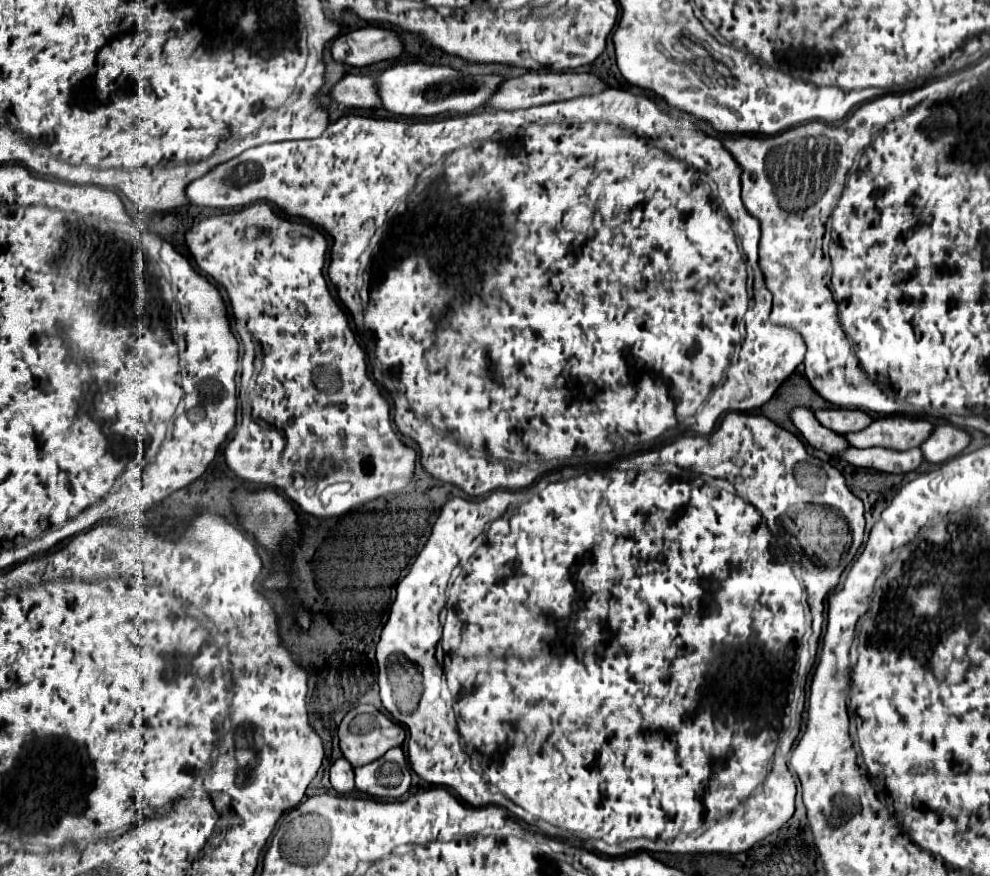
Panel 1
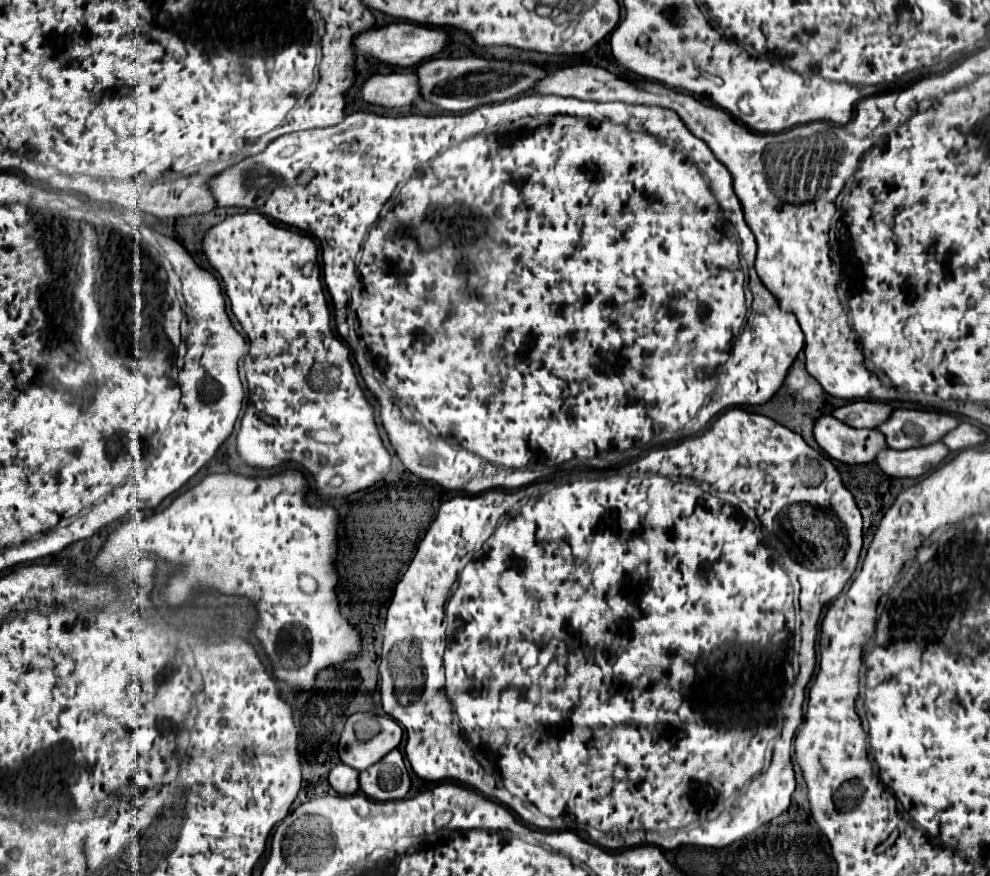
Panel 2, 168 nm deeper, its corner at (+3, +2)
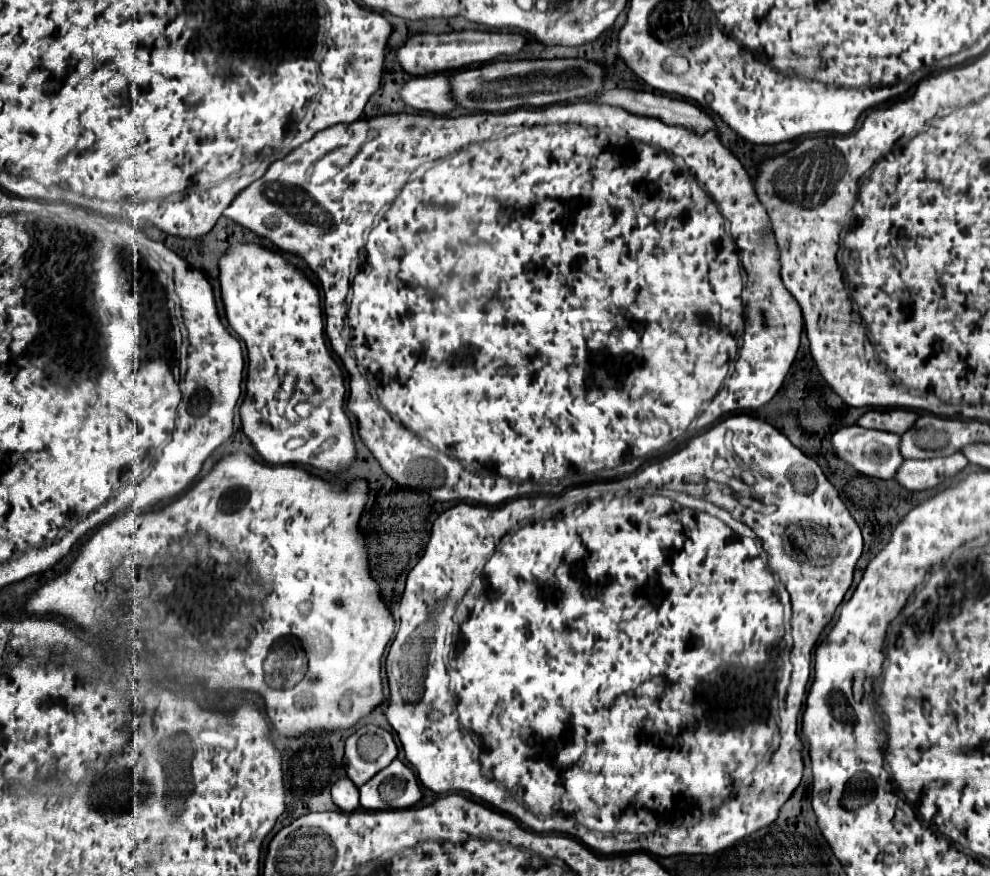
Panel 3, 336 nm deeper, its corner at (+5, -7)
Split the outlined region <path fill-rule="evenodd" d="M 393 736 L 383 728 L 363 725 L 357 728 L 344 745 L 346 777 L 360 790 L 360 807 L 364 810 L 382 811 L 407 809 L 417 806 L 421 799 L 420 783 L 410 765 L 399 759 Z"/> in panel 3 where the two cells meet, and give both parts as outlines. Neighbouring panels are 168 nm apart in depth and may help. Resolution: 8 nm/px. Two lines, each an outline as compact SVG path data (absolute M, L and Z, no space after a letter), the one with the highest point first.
M373 725L357 728L344 745L346 777L358 787L362 786L396 759L397 748L387 730Z
M393 759L359 790L360 807L370 811L414 807L422 796L414 769L399 759Z

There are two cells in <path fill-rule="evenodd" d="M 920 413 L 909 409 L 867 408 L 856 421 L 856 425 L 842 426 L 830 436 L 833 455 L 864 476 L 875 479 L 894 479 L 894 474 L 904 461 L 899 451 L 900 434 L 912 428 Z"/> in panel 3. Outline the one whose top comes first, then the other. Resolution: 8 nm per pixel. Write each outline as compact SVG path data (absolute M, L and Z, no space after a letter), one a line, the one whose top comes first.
M867 408L856 421L856 425L863 428L892 432L892 434L904 434L908 428L912 428L920 413L909 409L872 409Z
M842 426L830 436L833 455L864 476L875 479L894 479L894 474L904 461L899 451L900 435L881 430L863 428L862 426Z

